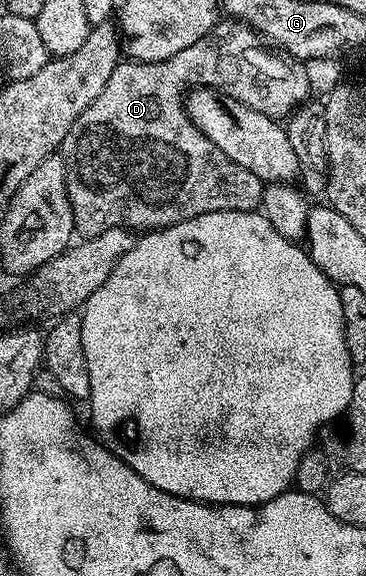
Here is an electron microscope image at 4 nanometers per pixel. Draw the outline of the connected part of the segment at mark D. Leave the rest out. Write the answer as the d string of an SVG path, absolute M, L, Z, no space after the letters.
M238 21L216 23L215 28L209 34L201 37L201 41L193 41L193 45L189 45L189 49L181 49L181 53L173 53L173 57L169 57L165 61L153 61L152 63L120 61L113 69L109 81L105 81L105 89L101 89L101 97L97 97L97 101L93 101L93 105L89 105L89 109L85 109L85 113L81 113L81 117L77 117L77 121L73 121L69 133L65 133L61 144L61 154L67 174L67 197L73 209L76 236L92 239L97 237L97 233L105 233L105 229L117 229L118 227L126 227L136 233L146 233L192 219L201 213L260 210L265 186L263 180L257 178L253 173L249 173L249 169L229 161L229 157L225 157L225 153L221 153L221 149L217 149L217 145L213 145L213 141L209 141L209 137L205 137L205 133L201 133L201 129L197 129L197 125L193 125L193 121L187 116L185 92L197 87L210 87L211 90L219 92L222 96L233 97L233 101L241 101L241 105L249 105L249 109L257 109L257 113L265 113L270 119L278 120L290 116L292 110L300 103L308 102L309 96L312 94L309 80L300 60L293 59L291 56L265 45L264 40L259 38L253 28L246 27Z

